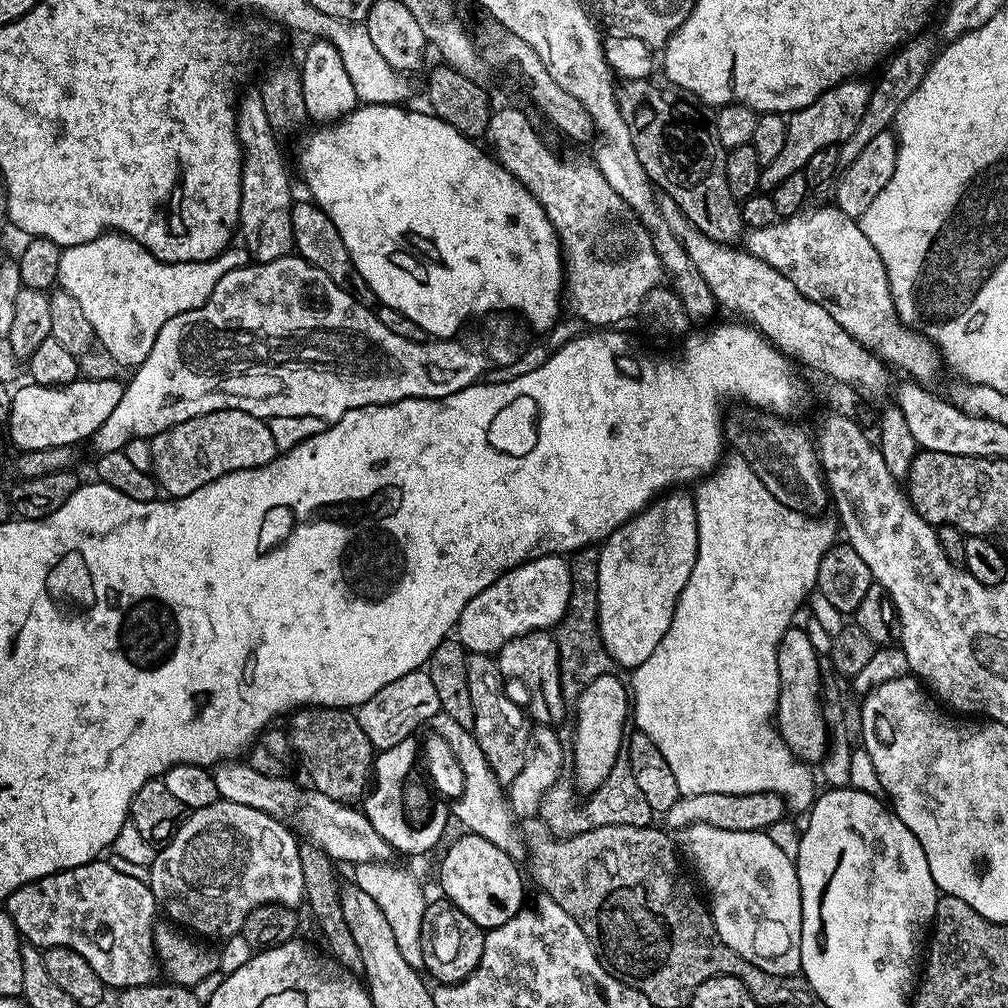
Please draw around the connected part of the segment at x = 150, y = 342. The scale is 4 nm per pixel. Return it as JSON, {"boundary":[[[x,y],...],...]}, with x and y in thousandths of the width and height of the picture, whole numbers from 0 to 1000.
{"boundary":[[[104,232],[89,240],[81,240],[77,244],[69,244],[61,249],[58,282],[62,289],[69,292],[77,300],[77,304],[81,304],[81,312],[85,312],[98,344],[104,345],[115,356],[116,362],[134,363],[143,358],[145,351],[149,351],[149,343],[153,343],[157,327],[161,327],[161,323],[165,323],[169,315],[199,306],[208,296],[212,284],[216,284],[216,276],[220,276],[220,272],[228,272],[228,268],[242,265],[247,258],[245,246],[227,244],[207,258],[166,262],[164,258],[158,258],[153,252],[149,252],[149,248],[145,248],[128,234]]]}

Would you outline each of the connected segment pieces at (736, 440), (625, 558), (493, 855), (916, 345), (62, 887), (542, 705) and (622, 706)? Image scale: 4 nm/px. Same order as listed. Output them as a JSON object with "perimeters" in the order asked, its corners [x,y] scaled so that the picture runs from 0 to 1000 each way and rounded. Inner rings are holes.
{"perimeters":[[[[750,407],[745,411],[747,413],[734,413],[726,422],[721,422],[720,433],[725,443],[726,440],[730,443],[727,445],[745,462],[748,470],[756,474],[756,482],[760,482],[760,486],[764,486],[764,490],[768,490],[772,498],[776,498],[781,504],[787,504],[789,508],[797,508],[803,514],[813,513],[816,509],[813,507],[819,502],[822,503],[823,489],[815,471],[812,445],[807,434],[803,430],[802,434],[792,422],[781,421],[781,416],[763,411],[761,408]]],[[[667,486],[656,490],[629,514],[621,517],[616,524],[603,531],[603,535],[594,541],[591,557],[593,558],[593,589],[591,590],[591,612],[595,618],[595,632],[605,649],[608,660],[615,659],[622,665],[637,661],[649,649],[653,637],[665,625],[669,605],[685,565],[692,550],[692,514],[690,498],[679,486]]],[[[467,827],[456,828],[460,829],[454,830],[441,843],[440,854],[437,857],[437,881],[440,884],[438,885],[439,892],[454,899],[454,903],[458,903],[458,907],[462,907],[462,911],[469,913],[478,922],[493,921],[506,915],[506,911],[510,911],[510,907],[514,907],[522,897],[520,873],[516,870],[515,863],[512,862],[513,854],[509,850],[503,849],[498,843],[494,843],[494,839],[490,839],[490,835],[482,835],[482,831]]],[[[822,204],[822,206],[812,206],[808,210],[799,209],[797,212],[791,212],[781,216],[775,216],[770,221],[760,224],[759,226],[748,226],[741,231],[740,242],[741,249],[745,250],[747,254],[750,254],[756,260],[760,260],[772,268],[776,273],[788,280],[788,284],[792,284],[792,288],[796,292],[800,292],[800,296],[804,296],[804,300],[812,300],[814,304],[822,310],[827,315],[827,319],[831,319],[831,323],[835,323],[835,327],[839,327],[839,331],[843,331],[848,337],[857,345],[863,346],[869,353],[873,354],[878,361],[889,365],[893,369],[898,369],[898,374],[904,375],[909,379],[921,379],[921,376],[929,369],[929,364],[934,364],[935,358],[933,355],[933,346],[921,336],[920,333],[914,333],[912,329],[900,325],[898,321],[894,321],[893,313],[889,311],[889,305],[887,304],[887,296],[883,292],[883,282],[879,276],[879,264],[875,264],[875,256],[871,252],[871,248],[867,248],[867,244],[863,244],[863,236],[859,236],[857,227],[853,225],[852,221],[846,215],[835,212],[833,207],[828,204]]],[[[93,851],[88,857],[31,873],[10,886],[6,894],[6,904],[17,925],[27,936],[35,937],[41,942],[68,940],[81,946],[81,950],[89,954],[89,962],[93,962],[93,966],[97,966],[97,970],[108,981],[122,982],[142,978],[156,971],[157,949],[153,928],[156,920],[155,905],[157,909],[155,888],[143,873],[129,871],[129,867],[113,863],[106,852]]],[[[544,625],[523,627],[502,637],[502,641],[491,648],[490,654],[500,674],[500,684],[506,696],[520,703],[533,719],[555,719],[555,714],[560,710],[562,691],[556,684],[556,654],[551,630]]],[[[611,669],[589,673],[570,691],[571,727],[565,738],[565,758],[571,761],[571,774],[582,784],[599,781],[600,774],[608,769],[611,753],[616,753],[621,738],[619,717],[625,714],[625,683],[611,672]]]]}

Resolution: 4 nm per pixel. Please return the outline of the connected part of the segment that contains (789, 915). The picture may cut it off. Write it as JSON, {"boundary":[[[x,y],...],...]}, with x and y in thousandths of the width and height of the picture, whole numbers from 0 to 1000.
{"boundary":[[[692,816],[673,825],[673,841],[687,852],[698,876],[697,884],[706,888],[704,904],[716,935],[740,954],[752,958],[752,962],[760,962],[760,966],[791,967],[796,938],[796,891],[789,852],[776,847],[761,824],[713,822]]]}

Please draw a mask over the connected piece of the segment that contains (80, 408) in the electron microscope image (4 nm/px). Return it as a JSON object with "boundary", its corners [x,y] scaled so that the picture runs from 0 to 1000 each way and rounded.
{"boundary":[[[77,375],[65,382],[44,382],[35,379],[28,379],[28,382],[22,385],[16,385],[13,388],[11,399],[11,411],[6,418],[8,431],[11,438],[15,441],[17,447],[29,448],[30,446],[49,445],[51,442],[68,442],[74,439],[90,436],[92,430],[105,419],[105,415],[121,395],[123,390],[123,381],[118,376],[95,376],[85,377]]]}

